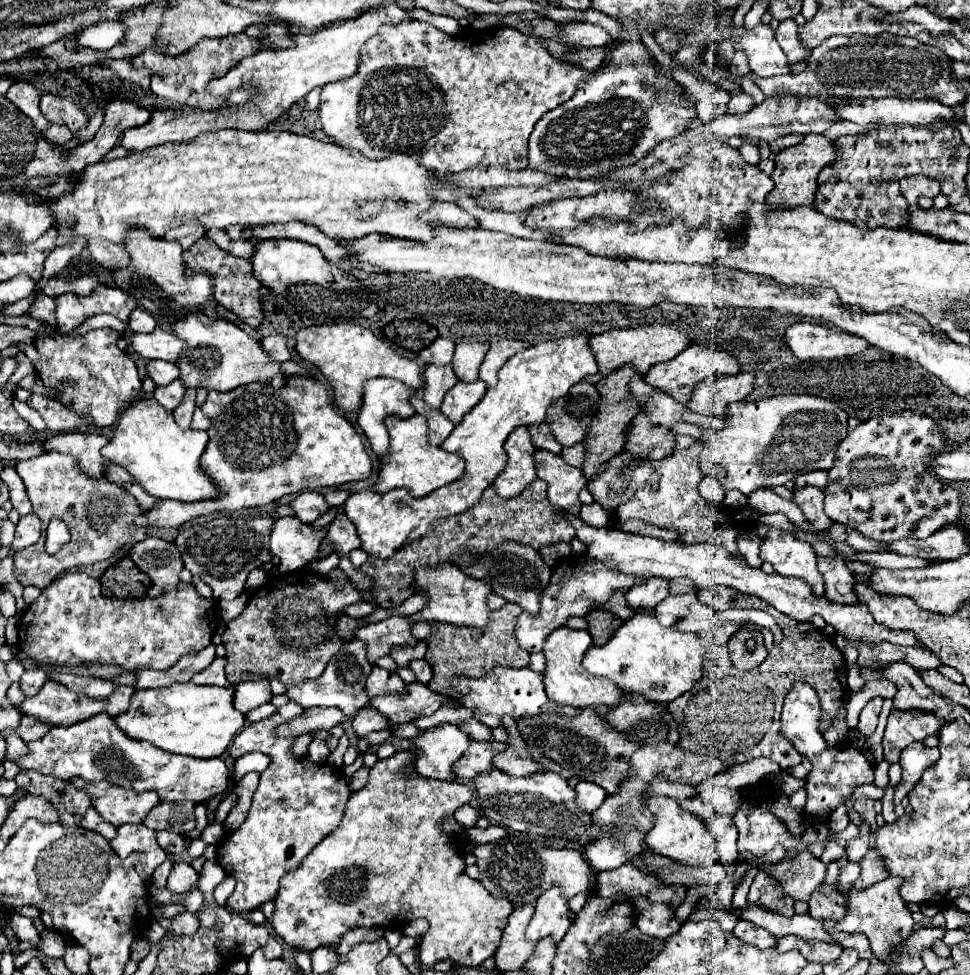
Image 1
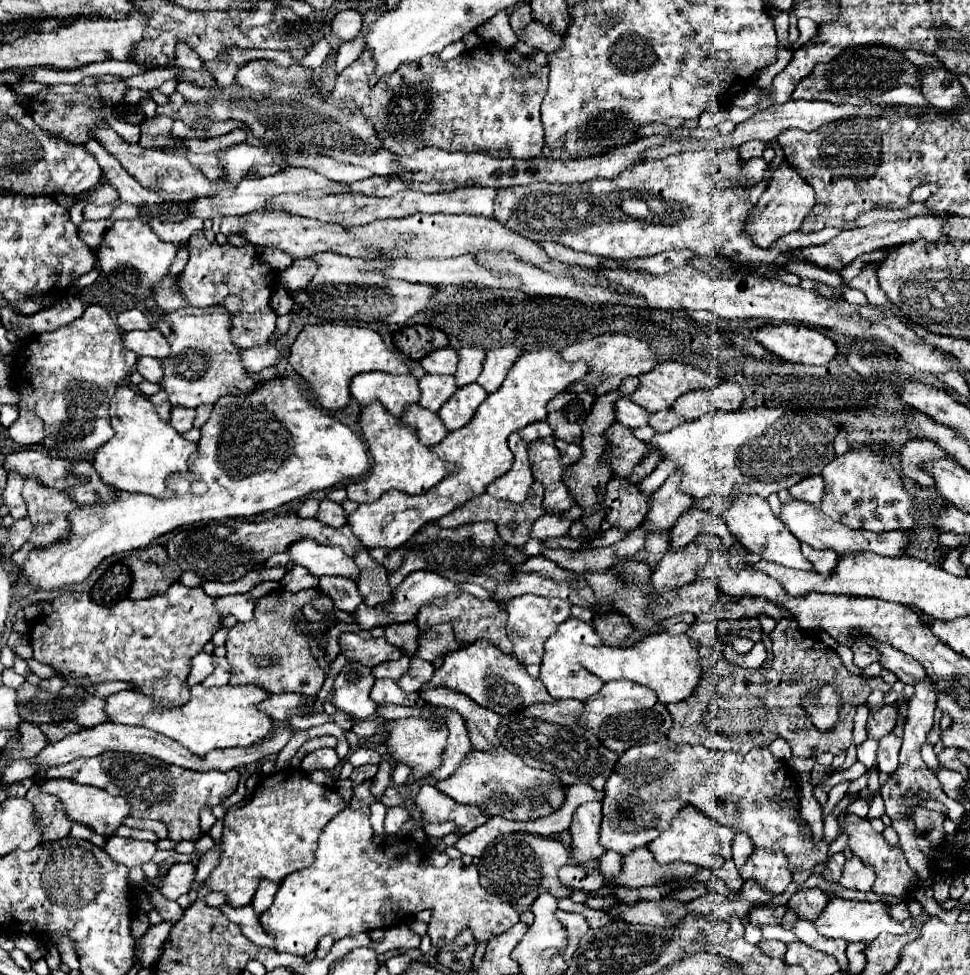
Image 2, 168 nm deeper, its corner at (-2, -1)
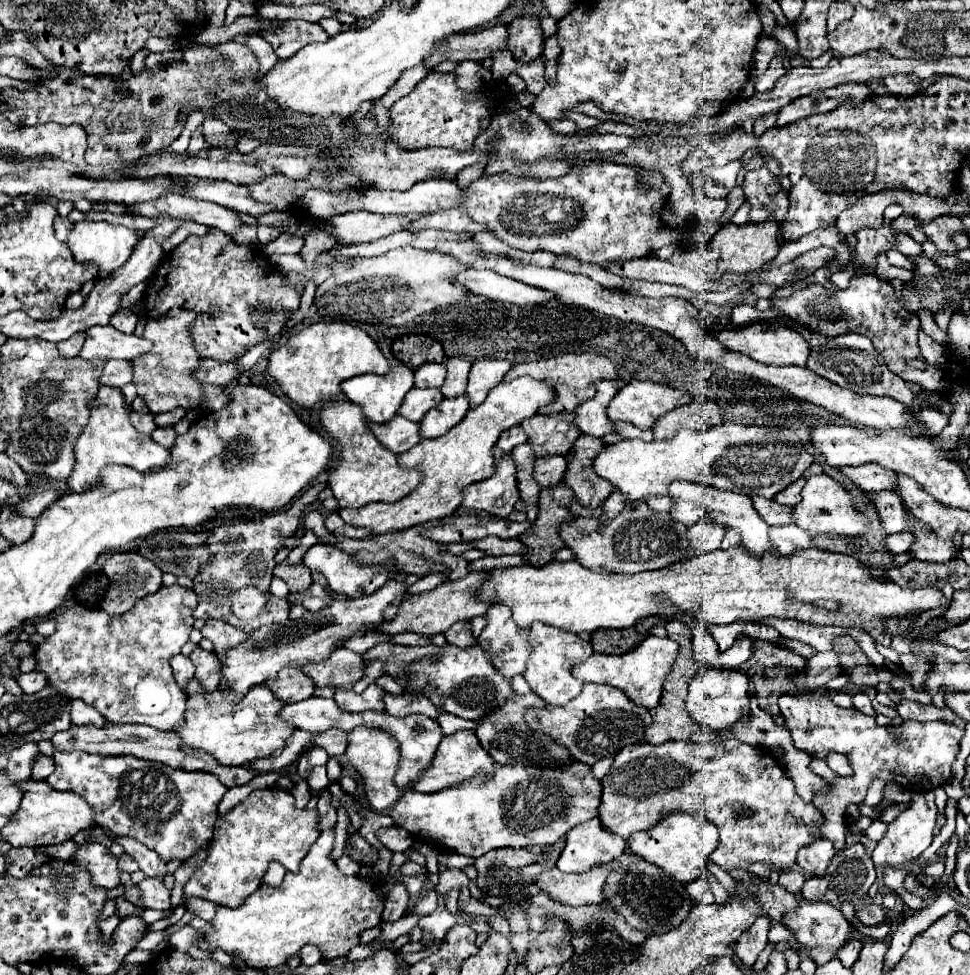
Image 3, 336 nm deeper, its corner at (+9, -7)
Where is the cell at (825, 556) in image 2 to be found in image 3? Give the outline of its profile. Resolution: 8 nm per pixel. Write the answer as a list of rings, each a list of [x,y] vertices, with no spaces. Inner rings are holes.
[[[784,525],[784,527],[770,527],[770,543],[780,551],[780,555],[790,555],[796,549],[814,547],[808,533],[800,531],[796,525]]]

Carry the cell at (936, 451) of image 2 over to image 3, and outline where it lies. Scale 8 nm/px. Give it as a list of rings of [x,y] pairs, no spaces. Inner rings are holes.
[[[866,463],[866,465],[858,465],[858,467],[840,467],[840,471],[854,481],[862,491],[884,491],[884,489],[892,489],[896,487],[896,477],[894,473],[882,469],[880,465],[874,463]]]

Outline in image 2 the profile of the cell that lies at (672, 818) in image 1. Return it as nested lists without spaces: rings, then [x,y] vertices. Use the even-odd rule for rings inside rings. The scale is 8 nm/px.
[[[693,805],[681,807],[679,813],[673,817],[669,829],[665,829],[655,841],[651,841],[647,849],[653,853],[655,861],[659,861],[661,865],[683,861],[683,863],[691,863],[697,867],[709,867],[711,871],[717,871],[725,861],[721,857],[721,845],[719,845],[719,837],[715,835],[713,819],[707,817],[703,811],[695,809]]]

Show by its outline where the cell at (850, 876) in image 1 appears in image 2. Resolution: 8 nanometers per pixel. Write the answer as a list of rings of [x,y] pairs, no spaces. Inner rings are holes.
[[[835,853],[833,859],[827,863],[825,871],[823,871],[823,877],[829,881],[829,883],[837,883],[843,875],[843,865],[845,865],[845,855],[843,853]]]

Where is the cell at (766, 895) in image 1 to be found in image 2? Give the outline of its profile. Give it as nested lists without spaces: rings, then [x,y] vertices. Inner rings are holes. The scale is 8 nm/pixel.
[[[779,905],[779,907],[755,907],[751,913],[749,913],[749,921],[751,925],[779,925],[783,921],[783,915],[785,915],[785,905]]]

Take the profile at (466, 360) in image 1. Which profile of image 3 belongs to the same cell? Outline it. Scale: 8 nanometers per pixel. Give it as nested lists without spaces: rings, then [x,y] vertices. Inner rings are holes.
[[[462,357],[446,359],[448,375],[446,375],[446,381],[444,381],[442,389],[440,389],[444,397],[458,397],[458,395],[464,395],[466,383],[468,383],[470,365],[472,365],[472,363],[470,363],[468,359],[462,359]]]

